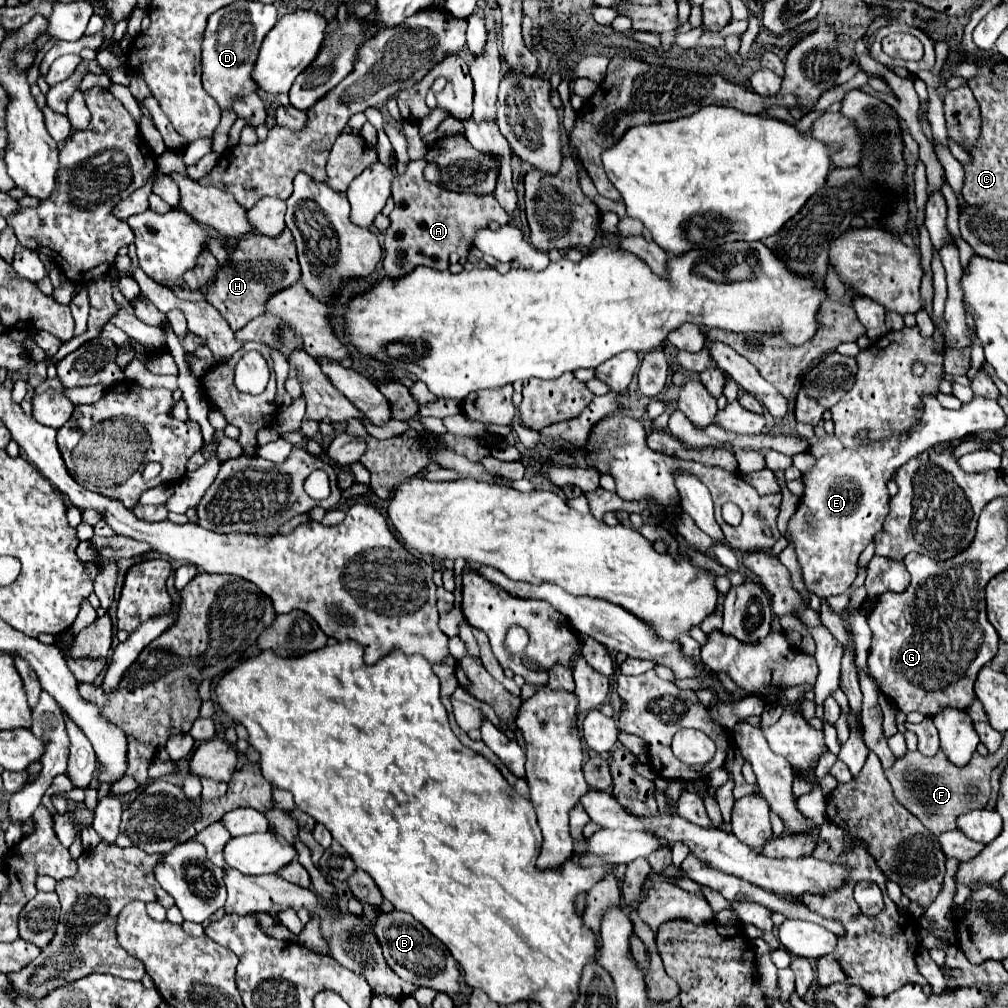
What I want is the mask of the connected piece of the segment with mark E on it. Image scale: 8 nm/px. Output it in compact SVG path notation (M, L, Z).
M925 395L921 399L921 403L923 403L923 415L917 421L917 425L907 431L907 435L899 433L899 435L885 437L881 441L871 441L857 449L843 449L841 453L823 455L817 459L817 463L813 465L811 471L801 475L805 491L799 499L797 511L793 513L793 517L787 523L785 539L795 547L797 563L803 571L803 583L805 583L807 591L815 593L819 599L827 599L831 595L841 595L855 581L859 555L873 541L873 537L881 531L887 511L889 511L887 481L893 479L895 471L901 465L905 465L911 457L919 455L919 451L925 451L937 443L953 441L953 439L959 439L959 437L965 437L965 435L977 433L977 431L995 431L995 429L1003 427L1003 423L1005 423L1005 415L1003 415L1003 409L999 407L999 403L995 399L985 399L979 395L973 395L973 399L969 403L965 403L959 411L941 407L937 397L933 397L933 395Z

